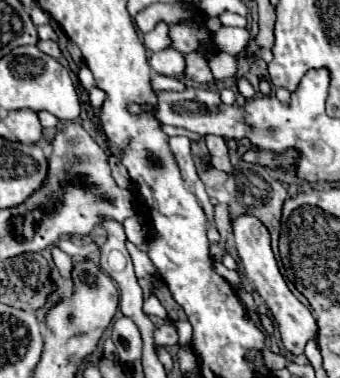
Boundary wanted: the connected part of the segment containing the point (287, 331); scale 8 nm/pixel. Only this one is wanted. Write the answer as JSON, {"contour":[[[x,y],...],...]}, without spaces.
{"contour":[[[241,214],[241,216],[231,218],[231,234],[235,238],[235,248],[237,248],[239,260],[241,260],[243,268],[245,268],[245,274],[253,282],[259,296],[269,306],[269,310],[271,310],[271,314],[273,314],[273,318],[275,318],[275,322],[279,326],[281,340],[283,340],[285,348],[289,352],[293,352],[293,354],[303,354],[303,348],[305,348],[307,340],[315,338],[317,324],[315,324],[315,318],[313,318],[311,310],[307,306],[303,306],[293,296],[293,292],[287,288],[287,284],[285,284],[285,280],[283,280],[281,272],[279,272],[277,260],[273,256],[273,250],[271,250],[269,230],[263,224],[259,226],[259,220],[253,214]]]}

